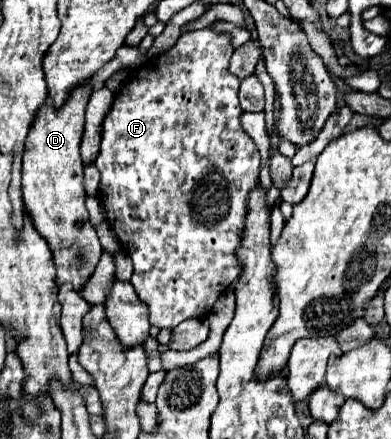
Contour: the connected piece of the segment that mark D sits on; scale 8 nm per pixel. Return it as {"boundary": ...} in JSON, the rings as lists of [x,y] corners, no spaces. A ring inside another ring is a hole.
{"boundary":[[[85,80],[75,88],[75,96],[71,96],[63,108],[51,108],[51,102],[43,104],[39,116],[35,116],[31,132],[27,134],[23,152],[23,202],[35,228],[49,242],[57,266],[57,284],[71,282],[77,292],[93,274],[103,252],[85,208],[87,194],[83,188],[83,162],[79,154],[89,98],[91,80]],[[79,260],[83,260],[83,266],[77,264]]]}

